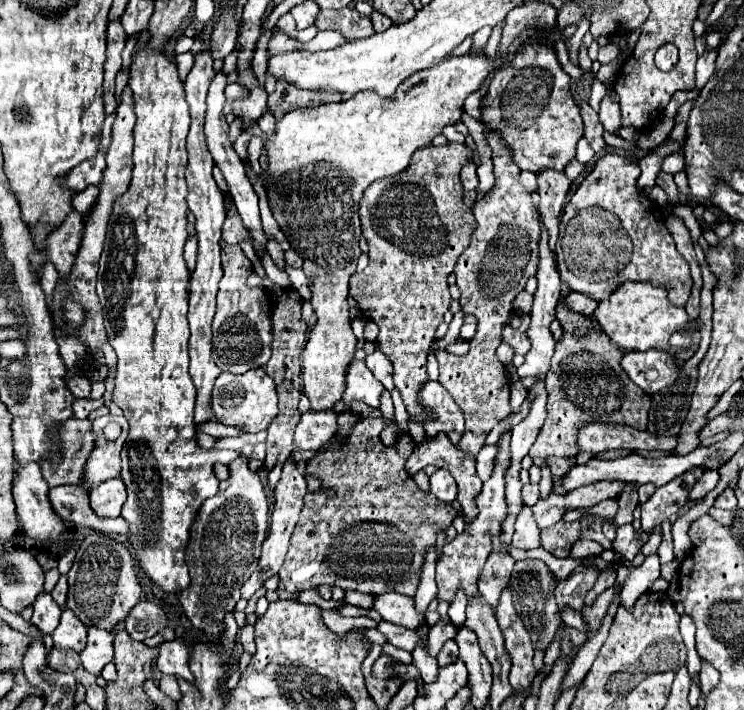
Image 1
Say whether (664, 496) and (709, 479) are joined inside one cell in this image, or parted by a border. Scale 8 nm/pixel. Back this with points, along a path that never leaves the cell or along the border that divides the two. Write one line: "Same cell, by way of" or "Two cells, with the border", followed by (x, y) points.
Two cells, with the border (688, 502), (688, 494), (690, 493), (692, 486), (696, 484), (698, 478), (700, 478), (700, 476), (705, 471)

